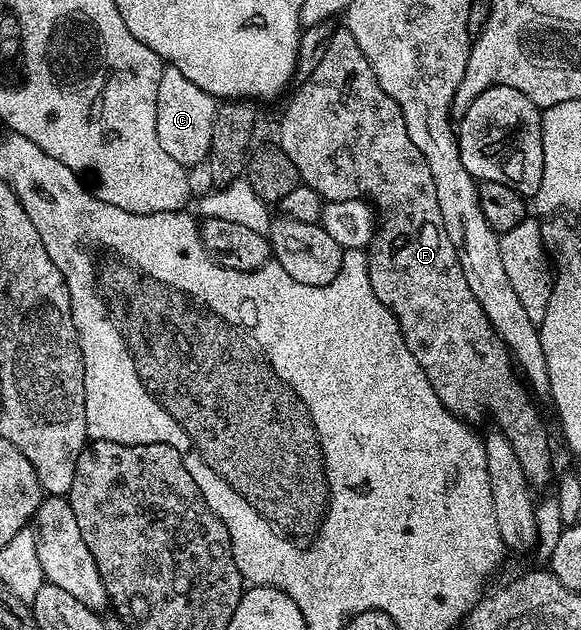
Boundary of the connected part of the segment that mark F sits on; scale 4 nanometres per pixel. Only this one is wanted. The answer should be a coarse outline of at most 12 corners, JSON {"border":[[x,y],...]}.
{"border":[[336,30],[277,147],[370,201],[373,294],[437,398],[488,412],[530,483],[551,436],[465,282],[437,186]]}

